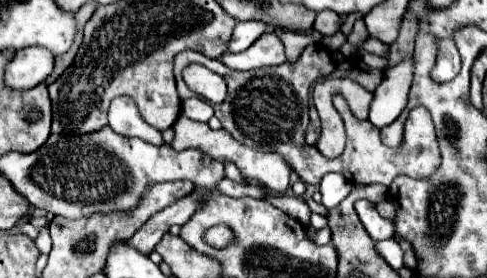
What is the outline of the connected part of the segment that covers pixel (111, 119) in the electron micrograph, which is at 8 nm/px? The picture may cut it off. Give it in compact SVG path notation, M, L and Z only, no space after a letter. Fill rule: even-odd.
M116 97L110 103L108 109L108 123L110 129L124 137L140 137L146 143L162 145L162 133L158 129L150 127L148 123L142 123L142 117L138 115L138 107L134 107L134 101L130 97Z

